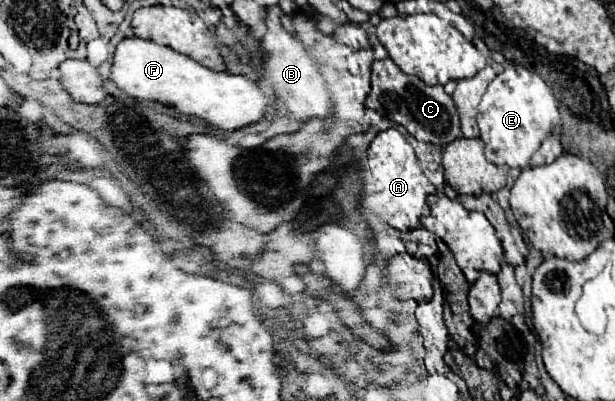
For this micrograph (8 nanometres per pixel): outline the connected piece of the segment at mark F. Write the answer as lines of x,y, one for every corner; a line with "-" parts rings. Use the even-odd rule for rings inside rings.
126,37
118,43
110,79
130,97
176,107
186,115
200,117
206,123
228,131
260,121
268,107
268,97
244,75
212,71
168,45
158,45
140,37

